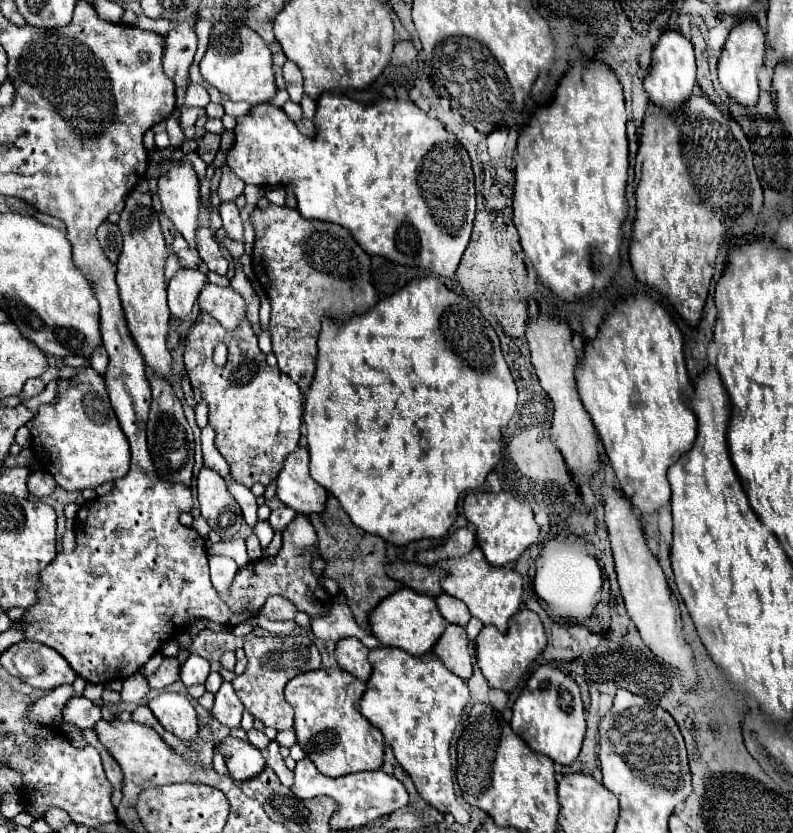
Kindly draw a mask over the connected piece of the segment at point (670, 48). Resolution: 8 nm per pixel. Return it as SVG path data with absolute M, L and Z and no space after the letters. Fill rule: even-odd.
M664 30L664 34L660 36L658 44L652 50L650 72L644 78L644 90L648 92L650 102L666 110L676 110L680 104L684 104L690 98L694 90L694 82L696 82L696 64L694 64L692 42L682 32Z

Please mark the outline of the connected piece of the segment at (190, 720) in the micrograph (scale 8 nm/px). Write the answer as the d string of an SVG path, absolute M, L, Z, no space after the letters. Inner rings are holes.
M164 692L162 696L150 700L148 706L158 722L182 742L190 742L196 738L198 720L194 706L186 696L178 696L176 692Z

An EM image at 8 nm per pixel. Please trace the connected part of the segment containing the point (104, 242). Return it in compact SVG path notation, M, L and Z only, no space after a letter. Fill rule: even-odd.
M108 220L102 222L100 228L98 228L98 240L100 240L104 254L110 258L110 262L116 264L118 254L122 250L122 232L118 230L118 226L108 222Z

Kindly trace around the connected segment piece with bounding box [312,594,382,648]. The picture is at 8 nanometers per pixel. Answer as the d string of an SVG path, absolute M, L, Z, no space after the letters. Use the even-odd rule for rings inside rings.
M342 594L336 596L330 616L312 618L312 632L314 632L314 636L320 638L320 640L334 640L334 642L338 642L340 638L354 636L354 638L358 638L366 648L378 648L378 646L382 646L372 634L364 632L364 630L356 624L356 620L354 620L348 604L346 604L346 598L344 598Z

